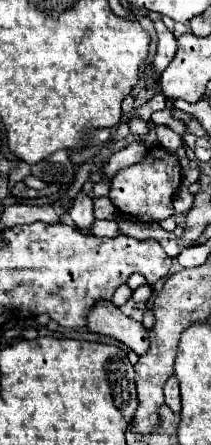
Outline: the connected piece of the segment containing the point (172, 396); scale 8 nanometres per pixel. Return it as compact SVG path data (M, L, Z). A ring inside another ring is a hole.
M176 376L168 378L168 382L164 386L164 396L166 396L166 404L174 412L180 412L180 384L178 384L178 378Z

